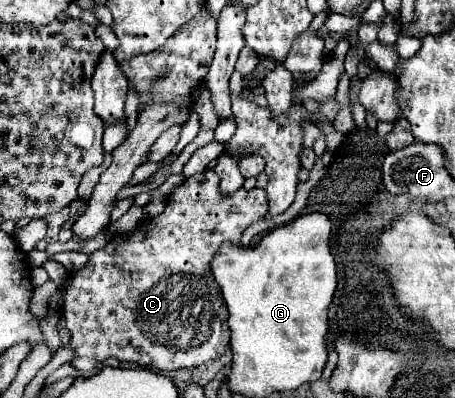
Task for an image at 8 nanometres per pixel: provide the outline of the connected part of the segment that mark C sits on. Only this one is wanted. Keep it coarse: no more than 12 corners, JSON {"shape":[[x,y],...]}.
{"shape":[[213,169],[71,273],[71,365],[221,357],[209,261],[267,213]]}

